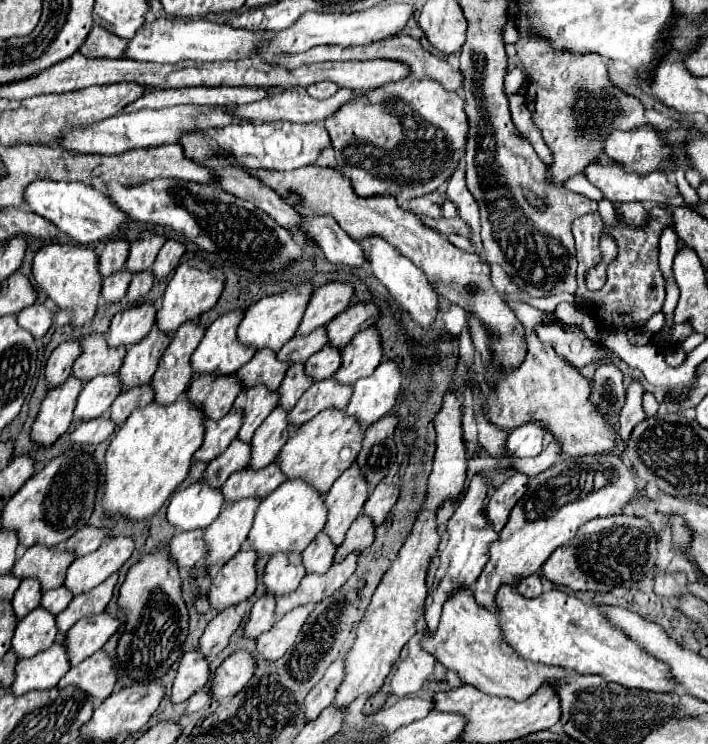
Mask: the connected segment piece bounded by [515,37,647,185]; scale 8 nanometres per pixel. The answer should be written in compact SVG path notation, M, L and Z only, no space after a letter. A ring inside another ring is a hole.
M519 37L515 49L529 77L529 93L525 95L527 109L555 155L553 167L547 169L553 185L563 185L571 175L583 173L583 169L599 157L605 137L613 131L609 125L647 125L639 99L625 95L609 83L603 57L595 53L571 55L553 51L545 39L535 37Z

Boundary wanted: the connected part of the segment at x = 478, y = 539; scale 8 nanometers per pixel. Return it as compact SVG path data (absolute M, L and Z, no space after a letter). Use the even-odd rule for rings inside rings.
M475 475L471 479L471 485L465 493L465 499L457 505L453 517L447 523L447 533L449 533L449 541L447 541L447 549L439 553L439 567L435 573L435 583L431 587L431 593L427 597L427 607L425 607L425 627L427 627L427 635L433 635L437 625L439 625L439 617L443 611L443 603L447 601L447 597L451 597L451 593L459 591L459 589L471 589L473 583L477 581L479 573L483 571L483 565L487 563L487 553L489 547L495 543L497 533L491 529L487 517L485 517L485 497L489 491L489 483L487 479L483 479L481 475Z

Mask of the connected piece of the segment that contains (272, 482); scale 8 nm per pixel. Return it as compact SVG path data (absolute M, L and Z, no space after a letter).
M273 461L271 465L263 467L263 469L251 469L245 467L243 471L233 473L227 483L223 485L223 495L229 501L239 501L245 497L267 497L273 489L277 489L281 483L285 481L283 471L279 469L277 461Z

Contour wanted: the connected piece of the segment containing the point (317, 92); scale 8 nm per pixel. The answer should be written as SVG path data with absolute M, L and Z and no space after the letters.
M319 81L319 83L307 87L307 93L311 97L315 97L315 99L327 99L327 97L335 95L337 91L339 91L339 87L335 83L331 83L331 81Z

